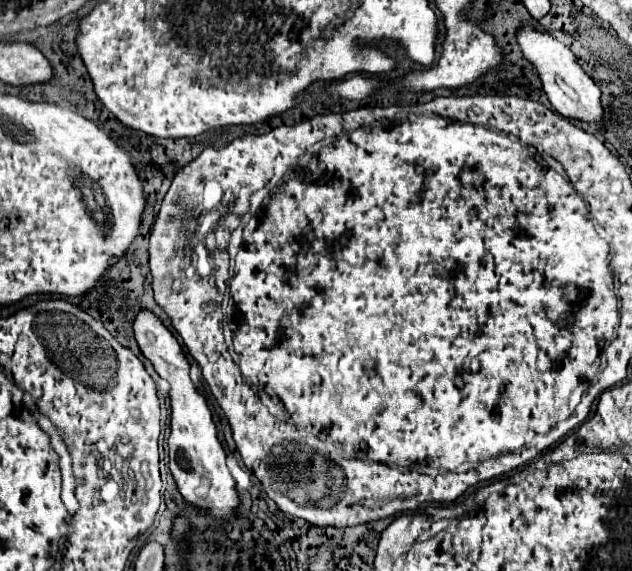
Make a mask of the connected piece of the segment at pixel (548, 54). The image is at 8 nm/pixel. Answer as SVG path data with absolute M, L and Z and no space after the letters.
M523 25L519 29L517 39L519 39L523 55L537 67L539 77L543 81L543 89L545 89L553 109L567 119L579 119L583 123L595 125L597 129L605 129L605 123L603 123L603 119L605 119L603 113L605 111L603 111L603 105L601 105L601 91L593 83L593 79L577 65L571 49L567 49L561 41L553 39L549 33L537 31L529 25Z

